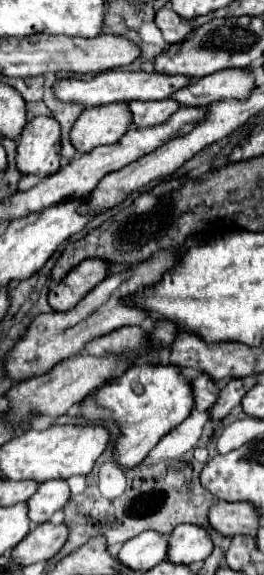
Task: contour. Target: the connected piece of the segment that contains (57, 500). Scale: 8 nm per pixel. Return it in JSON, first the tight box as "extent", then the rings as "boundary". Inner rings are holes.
{"extent":[28,482,70,526],"boundary":[[[44,482],[38,490],[28,498],[28,518],[32,526],[44,524],[50,516],[60,510],[70,496],[70,488],[66,482]]]}

